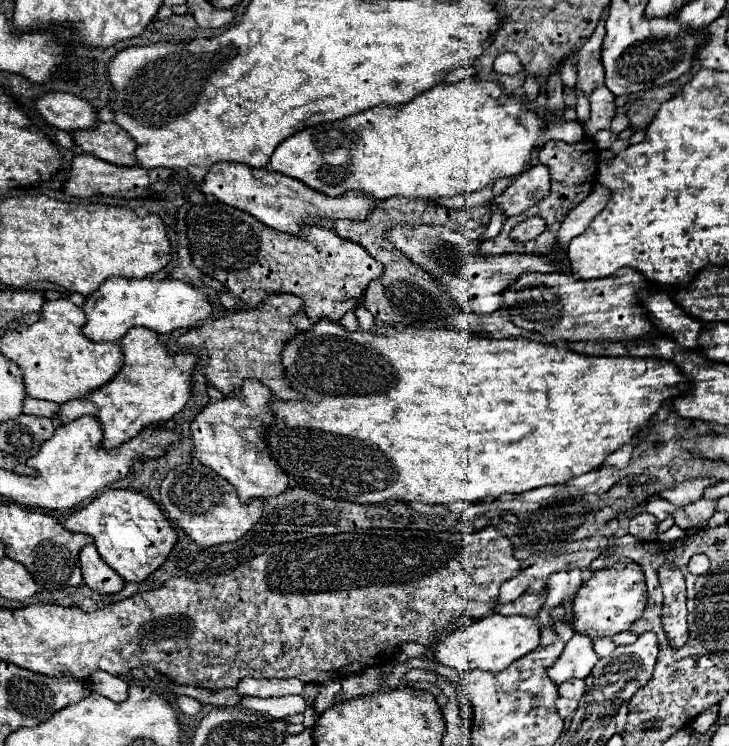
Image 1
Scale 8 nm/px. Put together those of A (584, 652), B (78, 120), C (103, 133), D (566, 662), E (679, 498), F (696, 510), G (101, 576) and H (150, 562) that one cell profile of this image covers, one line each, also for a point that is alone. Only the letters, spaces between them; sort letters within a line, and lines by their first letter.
A D
B
C
E
F
G
H

